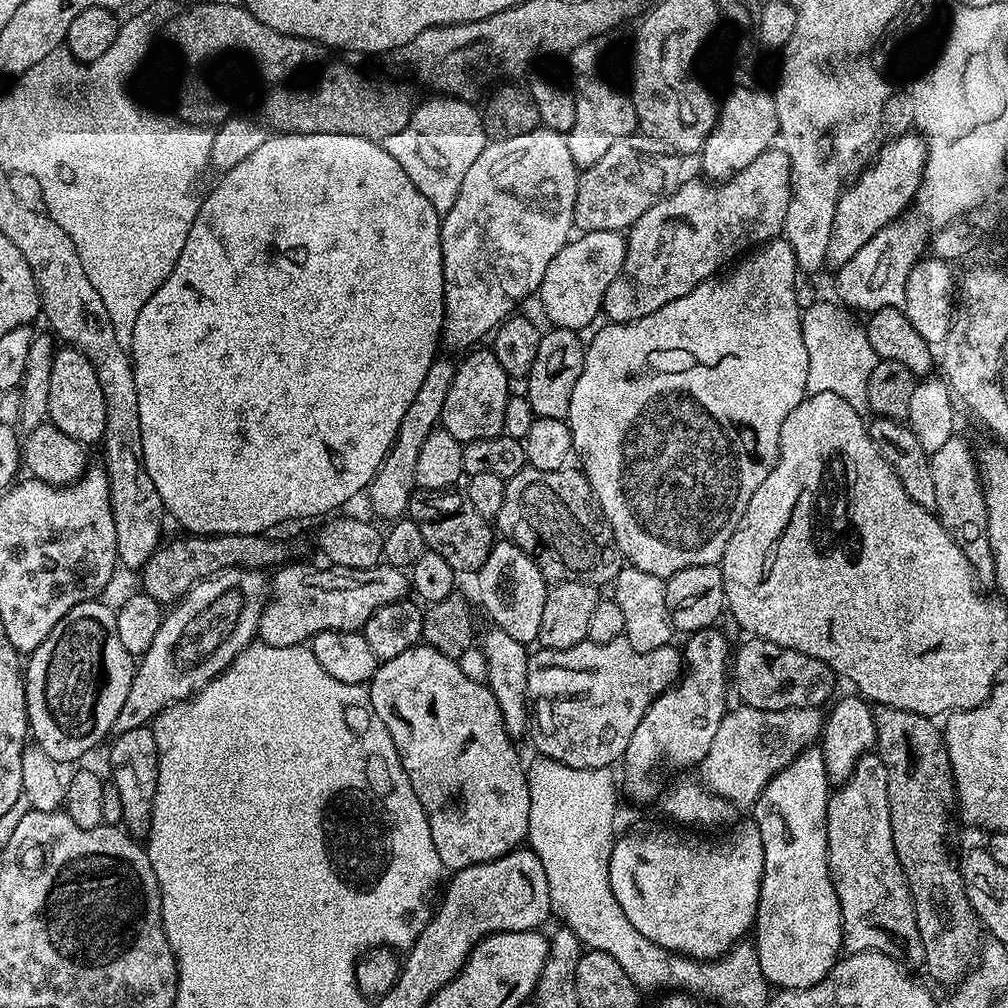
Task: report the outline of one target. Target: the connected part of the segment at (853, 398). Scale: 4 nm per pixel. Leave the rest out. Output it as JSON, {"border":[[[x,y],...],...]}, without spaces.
{"border":[[[820,300],[809,308],[807,305],[800,318],[808,359],[806,386],[811,394],[838,394],[838,398],[850,402],[856,412],[864,414],[869,411],[868,383],[878,357],[874,346],[870,346],[865,325],[855,324],[839,303],[833,303]]]}

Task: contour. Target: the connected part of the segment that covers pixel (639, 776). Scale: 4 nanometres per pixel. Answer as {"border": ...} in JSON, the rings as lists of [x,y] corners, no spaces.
{"border":[[[716,626],[700,629],[685,639],[688,641],[682,644],[682,660],[686,667],[679,681],[648,707],[630,738],[630,746],[626,746],[622,780],[628,783],[628,792],[636,800],[648,800],[655,794],[652,771],[659,764],[681,764],[688,768],[703,762],[710,742],[714,742],[714,733],[730,710],[730,648],[728,652],[728,640],[718,629]]]}

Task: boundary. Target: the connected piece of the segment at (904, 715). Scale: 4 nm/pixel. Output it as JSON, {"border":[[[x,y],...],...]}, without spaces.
{"border":[[[877,707],[873,711],[874,726],[876,727],[876,755],[882,758],[882,762],[886,766],[886,774],[888,775],[888,801],[890,802],[890,830],[894,834],[894,850],[898,854],[898,862],[904,871],[904,877],[908,883],[908,889],[912,895],[912,905],[914,906],[914,914],[916,915],[916,925],[918,926],[918,934],[922,938],[922,950],[924,958],[923,967],[928,967],[928,972],[940,984],[948,984],[947,986],[955,986],[972,971],[980,954],[982,947],[982,939],[980,940],[980,932],[982,936],[982,925],[980,919],[976,917],[976,912],[972,909],[972,903],[968,901],[968,895],[964,889],[964,880],[960,876],[960,869],[955,859],[948,857],[948,848],[944,845],[944,835],[948,832],[948,820],[944,815],[948,812],[948,800],[953,799],[954,785],[952,783],[952,767],[948,765],[948,751],[943,746],[941,733],[938,731],[931,719],[918,714],[910,714],[906,710],[898,710],[897,708]]]}

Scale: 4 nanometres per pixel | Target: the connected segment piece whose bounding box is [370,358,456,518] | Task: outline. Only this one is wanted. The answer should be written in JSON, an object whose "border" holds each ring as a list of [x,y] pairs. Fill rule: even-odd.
{"border":[[[437,358],[426,370],[426,378],[422,381],[422,390],[410,402],[406,415],[402,418],[402,426],[398,426],[396,440],[388,449],[388,456],[380,463],[376,477],[372,479],[370,493],[372,492],[372,508],[380,516],[400,518],[408,511],[408,501],[414,496],[414,466],[418,466],[418,450],[426,437],[440,424],[442,406],[446,406],[446,394],[450,394],[450,382],[454,382],[456,364],[453,361]]]}

